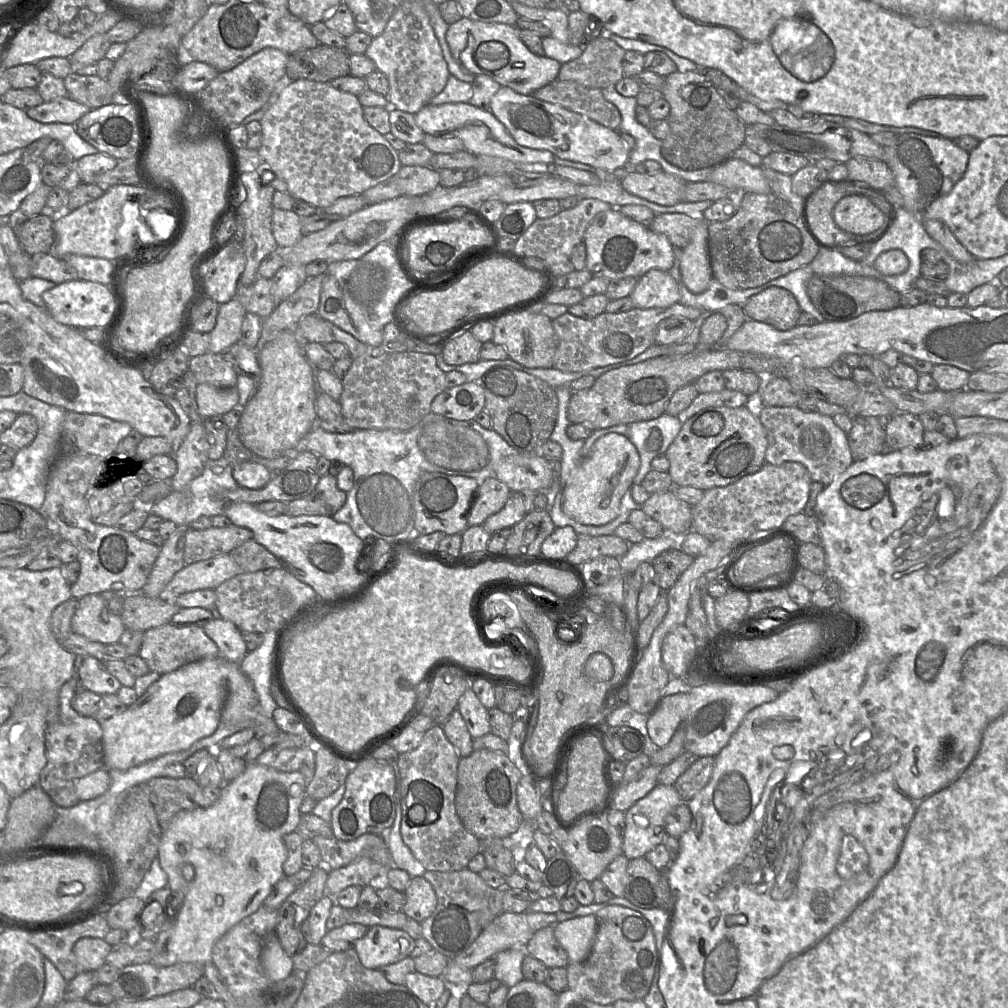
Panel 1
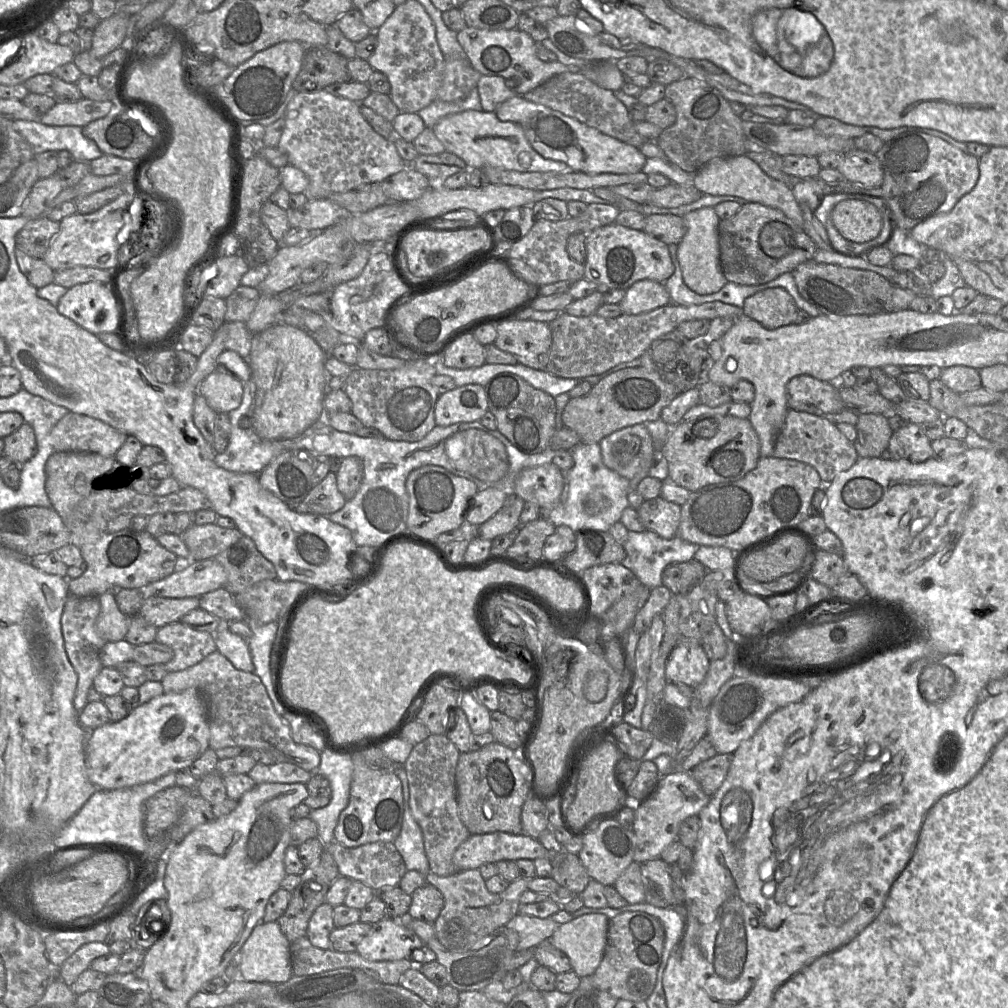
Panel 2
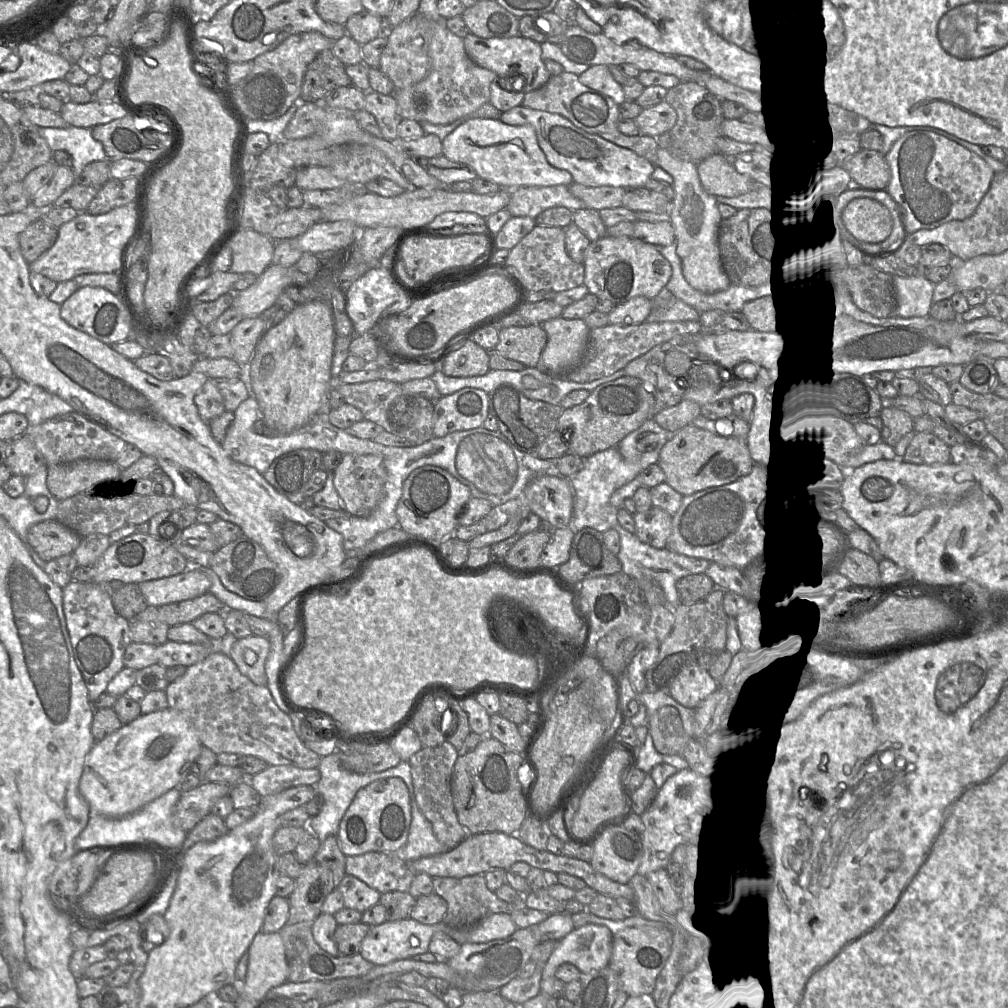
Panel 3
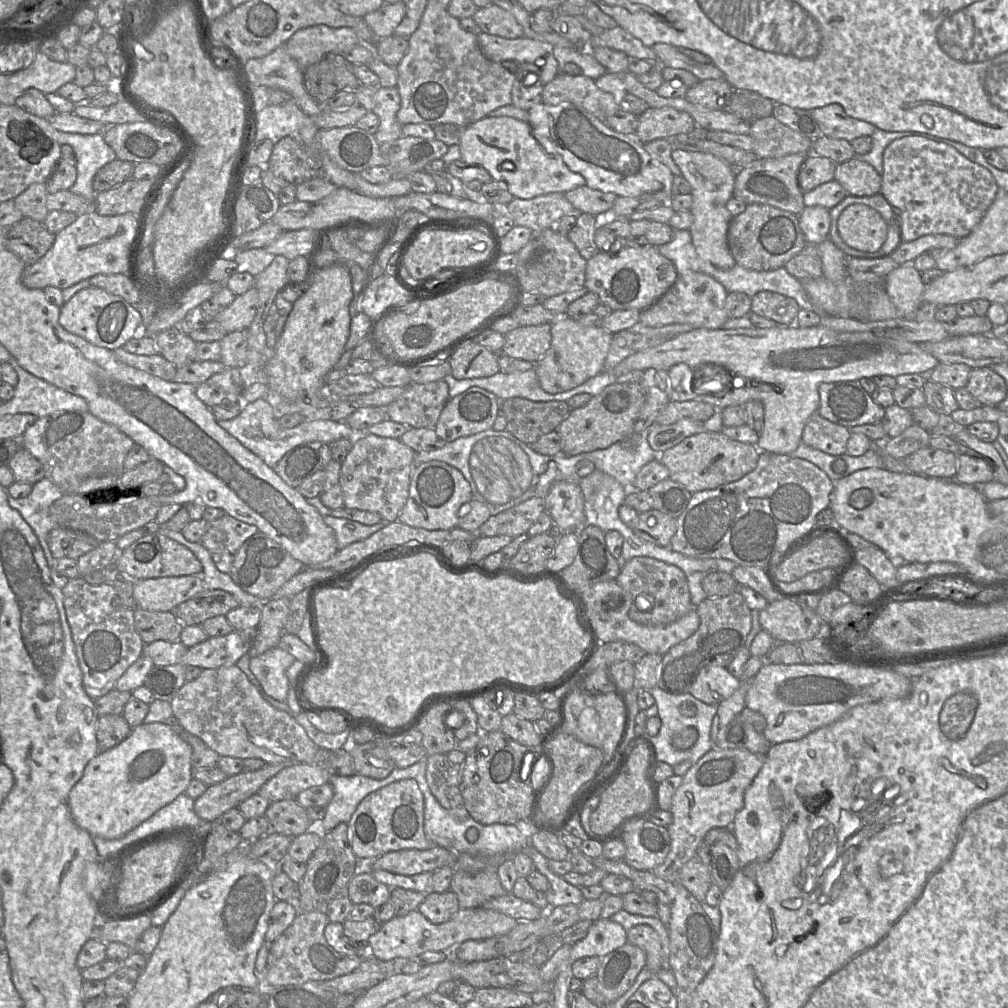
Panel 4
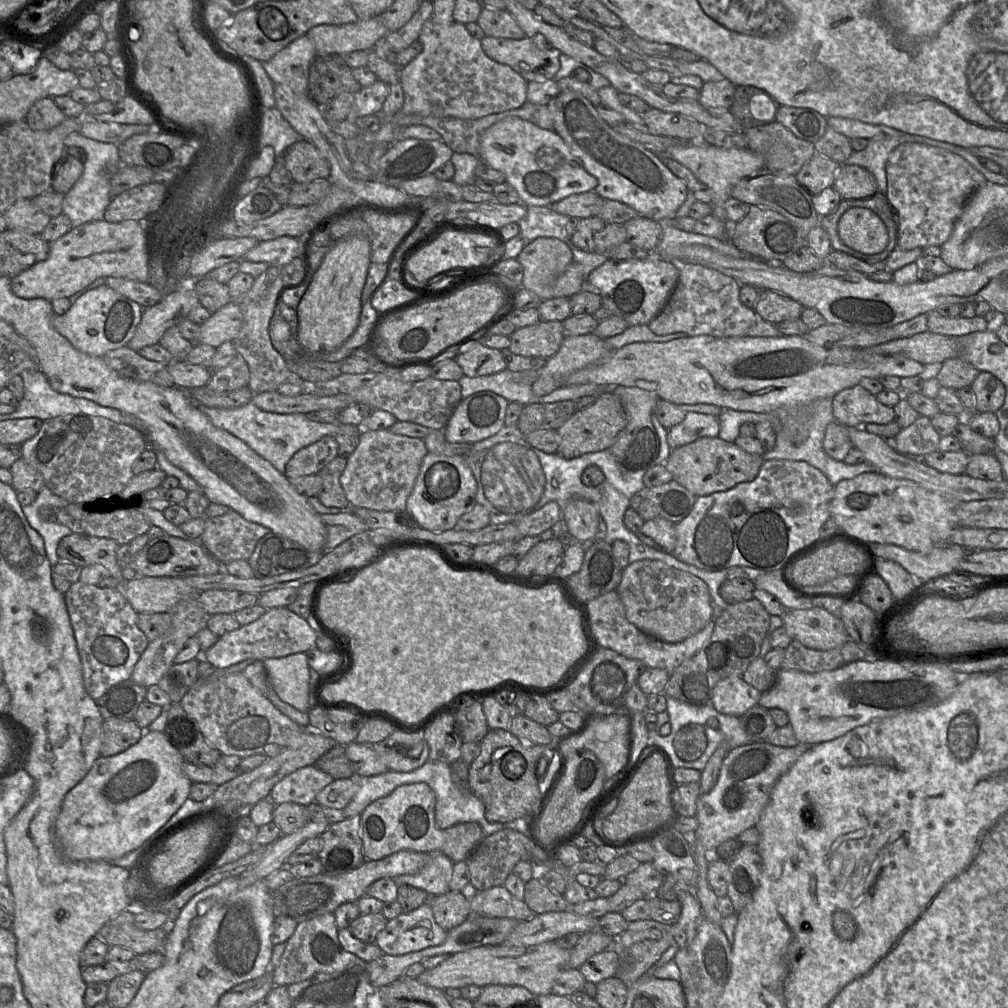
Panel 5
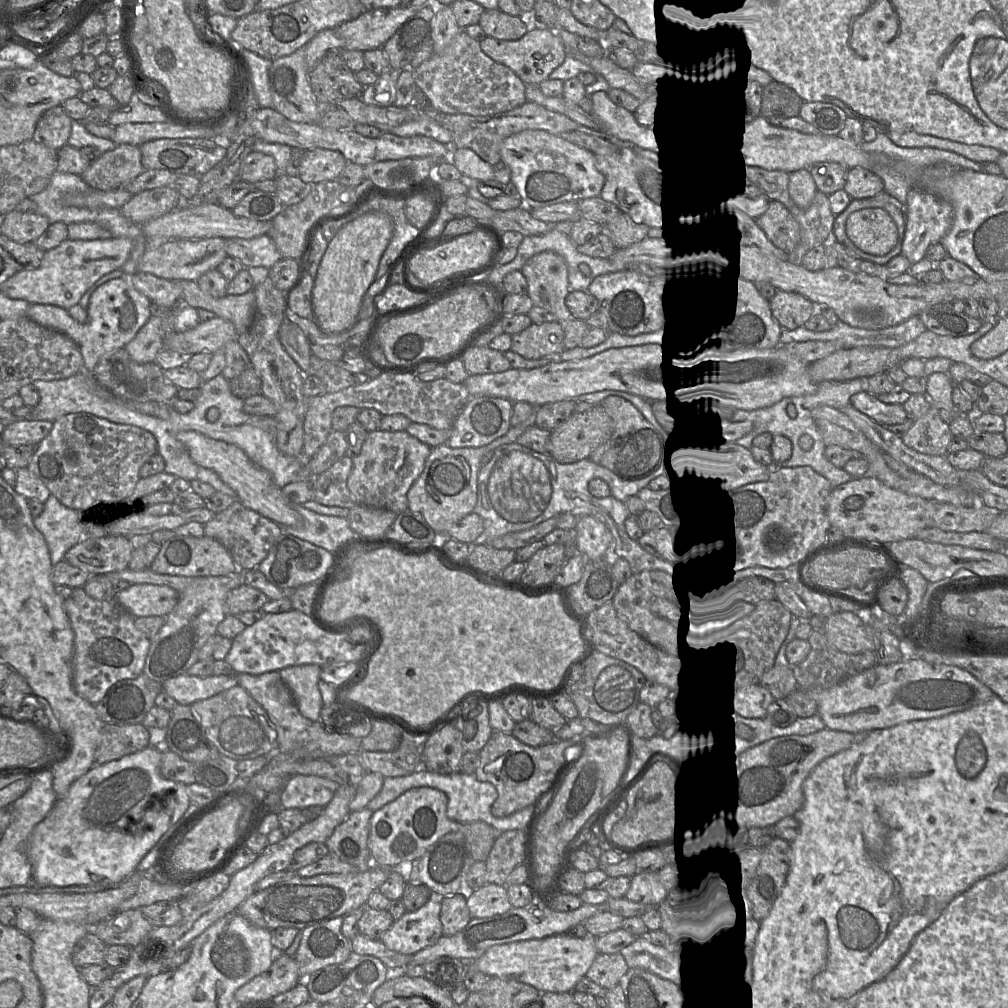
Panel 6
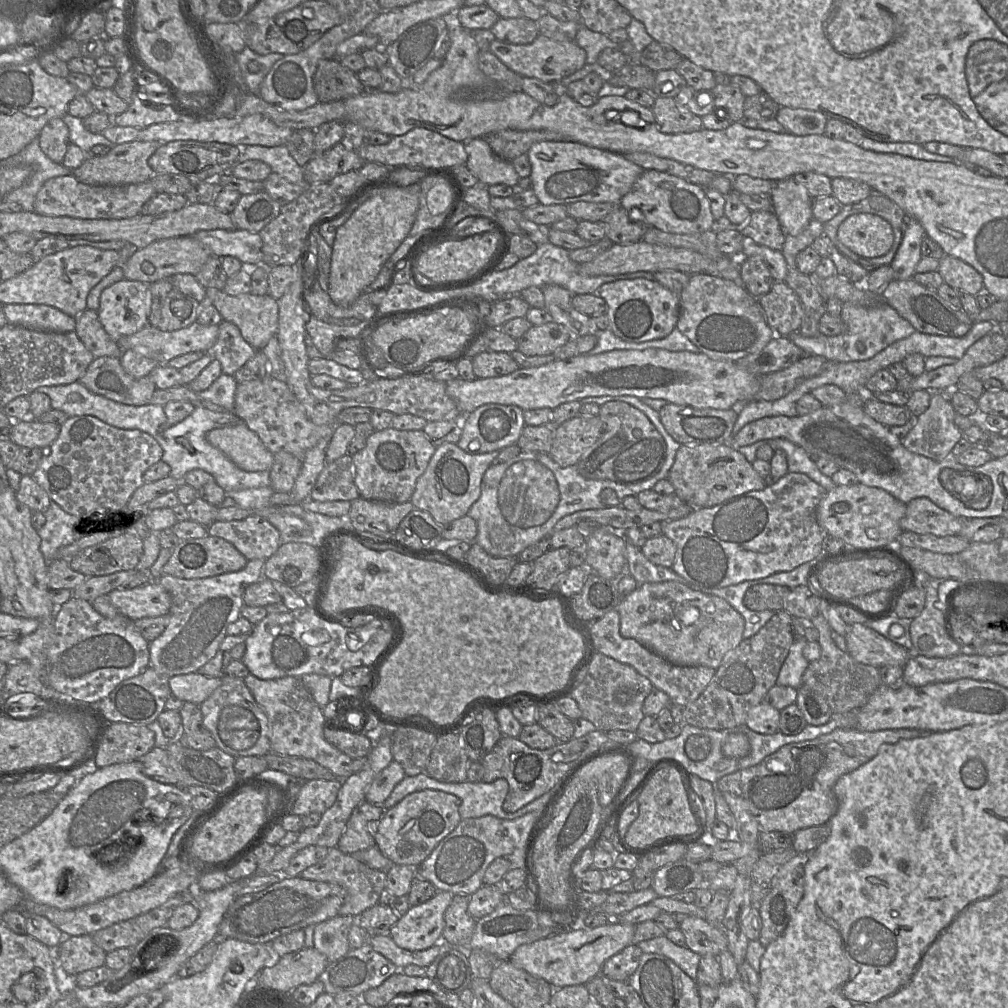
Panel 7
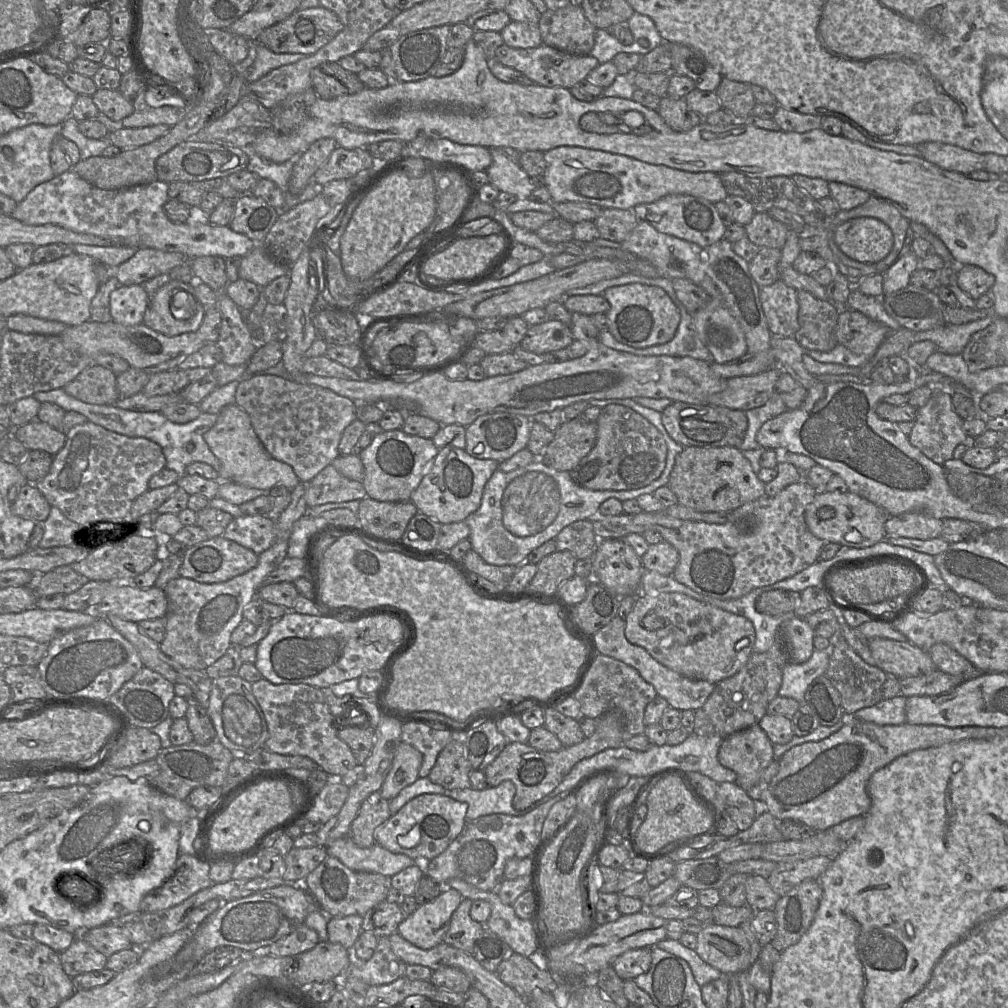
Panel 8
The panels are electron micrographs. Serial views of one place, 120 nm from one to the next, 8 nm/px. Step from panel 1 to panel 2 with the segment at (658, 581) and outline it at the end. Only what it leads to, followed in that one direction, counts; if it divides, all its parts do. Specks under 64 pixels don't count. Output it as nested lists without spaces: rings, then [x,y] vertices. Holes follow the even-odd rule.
[[[696,559],[671,563],[662,572],[662,584],[672,594],[687,594],[703,579],[707,571],[707,568]]]

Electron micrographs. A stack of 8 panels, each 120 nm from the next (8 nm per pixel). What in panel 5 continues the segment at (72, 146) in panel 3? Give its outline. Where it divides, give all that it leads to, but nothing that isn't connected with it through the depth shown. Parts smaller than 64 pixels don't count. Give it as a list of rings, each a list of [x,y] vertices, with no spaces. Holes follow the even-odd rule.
[[[80,132],[70,133],[64,140],[65,147],[77,146],[81,147],[85,153],[85,161],[83,173],[76,181],[74,186],[64,195],[63,211],[71,221],[72,228],[78,227],[84,223],[96,220],[104,220],[104,213],[112,200],[111,179],[122,166],[118,152],[118,145],[113,143],[105,143],[87,138]]]

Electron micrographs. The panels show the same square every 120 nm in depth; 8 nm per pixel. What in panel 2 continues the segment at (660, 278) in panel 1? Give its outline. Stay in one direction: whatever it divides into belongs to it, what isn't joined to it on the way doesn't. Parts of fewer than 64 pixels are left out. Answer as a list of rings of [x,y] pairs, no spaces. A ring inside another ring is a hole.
[[[640,280],[632,284],[619,303],[622,314],[646,313],[671,302],[664,283],[653,280]]]

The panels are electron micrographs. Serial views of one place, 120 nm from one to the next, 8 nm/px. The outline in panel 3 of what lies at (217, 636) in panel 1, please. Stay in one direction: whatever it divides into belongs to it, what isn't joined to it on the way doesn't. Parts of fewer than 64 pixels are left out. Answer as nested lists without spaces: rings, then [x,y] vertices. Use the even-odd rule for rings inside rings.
[[[253,634],[232,642],[225,637],[219,641],[219,650],[228,654],[239,671],[253,683],[267,685],[265,662],[270,651],[267,638]]]

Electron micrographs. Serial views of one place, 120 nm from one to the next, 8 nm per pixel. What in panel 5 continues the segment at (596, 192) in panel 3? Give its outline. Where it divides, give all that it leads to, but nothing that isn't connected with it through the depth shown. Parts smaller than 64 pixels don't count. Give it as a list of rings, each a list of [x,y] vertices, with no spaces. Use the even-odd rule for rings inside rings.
[[[593,190],[579,194],[572,194],[553,203],[550,207],[559,214],[582,219],[599,216],[603,202],[604,198]]]

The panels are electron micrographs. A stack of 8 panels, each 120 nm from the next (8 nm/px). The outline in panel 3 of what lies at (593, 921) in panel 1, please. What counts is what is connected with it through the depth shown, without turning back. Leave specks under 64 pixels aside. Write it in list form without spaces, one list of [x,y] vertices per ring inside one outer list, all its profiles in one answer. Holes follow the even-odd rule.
[[[588,923],[574,928],[565,937],[559,940],[547,962],[543,965],[542,980],[554,979],[557,968],[563,963],[571,963],[578,968],[581,974],[603,969],[609,965],[613,932],[605,925]]]

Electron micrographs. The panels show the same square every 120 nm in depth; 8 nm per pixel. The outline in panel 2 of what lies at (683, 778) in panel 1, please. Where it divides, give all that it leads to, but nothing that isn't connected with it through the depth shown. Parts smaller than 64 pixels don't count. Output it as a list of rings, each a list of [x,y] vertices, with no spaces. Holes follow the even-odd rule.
[[[717,754],[716,756],[700,762],[691,770],[693,777],[700,784],[702,790],[708,795],[713,796],[724,782],[733,754]]]

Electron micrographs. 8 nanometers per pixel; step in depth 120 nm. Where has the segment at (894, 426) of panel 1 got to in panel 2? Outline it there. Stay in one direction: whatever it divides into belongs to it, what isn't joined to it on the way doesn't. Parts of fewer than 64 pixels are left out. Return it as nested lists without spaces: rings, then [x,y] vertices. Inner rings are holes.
[[[904,422],[889,441],[888,450],[895,460],[910,459],[913,462],[923,462],[934,456],[931,441],[920,425]]]

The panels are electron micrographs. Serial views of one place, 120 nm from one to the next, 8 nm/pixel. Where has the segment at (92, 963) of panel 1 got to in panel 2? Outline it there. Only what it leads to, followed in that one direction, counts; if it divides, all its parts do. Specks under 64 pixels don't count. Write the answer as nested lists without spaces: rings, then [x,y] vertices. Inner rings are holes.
[[[106,942],[84,944],[59,967],[58,977],[71,986],[90,967],[93,960],[109,953],[109,944]]]

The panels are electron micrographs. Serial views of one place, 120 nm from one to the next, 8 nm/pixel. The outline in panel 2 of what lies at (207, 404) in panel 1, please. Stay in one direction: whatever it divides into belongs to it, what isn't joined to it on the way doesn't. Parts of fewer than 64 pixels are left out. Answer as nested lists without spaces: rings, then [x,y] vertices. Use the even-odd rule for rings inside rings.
[[[217,368],[200,383],[198,393],[216,413],[229,413],[241,404],[243,384],[227,370]]]

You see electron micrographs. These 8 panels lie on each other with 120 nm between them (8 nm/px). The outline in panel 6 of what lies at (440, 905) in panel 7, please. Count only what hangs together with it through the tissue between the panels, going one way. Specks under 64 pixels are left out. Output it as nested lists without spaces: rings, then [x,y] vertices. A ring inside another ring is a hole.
[[[434,895],[418,910],[394,921],[382,934],[381,942],[392,951],[408,955],[434,945],[443,936],[440,912],[441,898]]]

